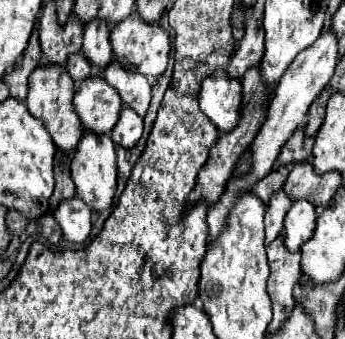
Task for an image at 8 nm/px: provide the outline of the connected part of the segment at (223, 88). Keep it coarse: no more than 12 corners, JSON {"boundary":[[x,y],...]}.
{"boundary":[[223,69],[201,81],[197,101],[221,133],[239,123],[241,83]]}

